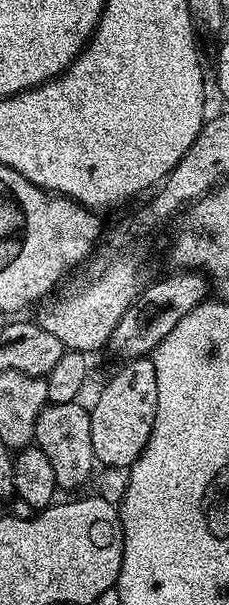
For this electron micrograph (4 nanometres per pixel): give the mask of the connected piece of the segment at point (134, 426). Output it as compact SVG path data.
M134 357L105 386L97 402L89 409L91 419L91 447L94 458L109 469L128 470L151 439L151 431L157 414L159 387L155 379L155 363L149 357Z

